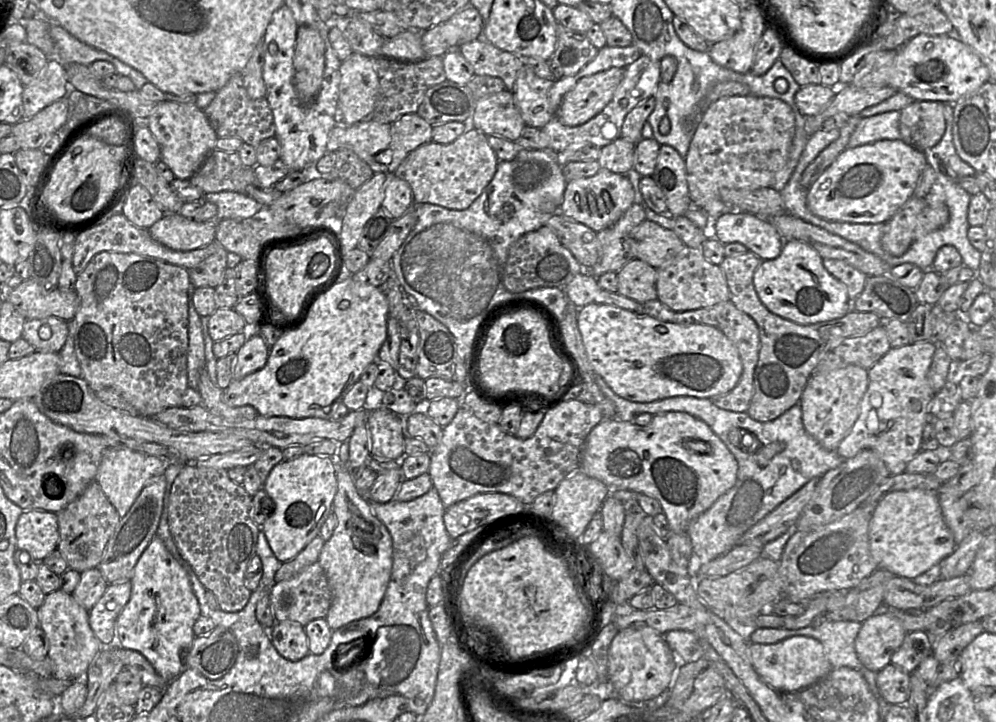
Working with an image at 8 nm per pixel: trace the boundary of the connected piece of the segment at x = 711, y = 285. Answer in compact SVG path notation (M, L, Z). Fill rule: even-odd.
M684 248L657 270L656 289L658 299L677 312L707 308L729 301L727 281L719 265L709 262L701 248Z

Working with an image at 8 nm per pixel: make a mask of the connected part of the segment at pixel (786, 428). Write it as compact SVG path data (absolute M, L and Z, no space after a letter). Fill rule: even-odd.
M594 372L594 381L598 388L615 406L615 418L624 422L632 422L634 418L642 413L656 415L666 412L685 412L706 423L711 430L721 439L738 463L737 481L733 488L722 495L707 511L695 518L687 528L694 552L694 574L699 578L699 567L724 555L735 547L743 534L761 521L767 514L774 510L784 500L798 491L802 486L813 478L821 478L827 471L836 468L844 458L835 451L822 447L805 430L802 422L802 410L799 404L795 404L782 415L769 422L759 422L751 418L746 412L733 412L715 406L709 398L695 398L690 396L669 397L653 402L638 403L631 402L616 395L605 381ZM772 443L785 444L785 448L771 458L765 467L758 462L757 453L759 449ZM792 460L800 462L800 470L794 470L791 466Z

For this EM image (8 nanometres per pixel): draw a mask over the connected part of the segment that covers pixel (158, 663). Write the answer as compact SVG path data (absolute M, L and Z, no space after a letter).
M155 535L138 559L129 582L129 601L115 622L115 645L142 654L169 682L187 668L187 656L195 639L193 625L201 616L189 572Z

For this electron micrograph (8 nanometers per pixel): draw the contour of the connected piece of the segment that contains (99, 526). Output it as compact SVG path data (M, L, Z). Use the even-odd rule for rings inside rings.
M93 481L73 502L57 513L59 551L67 563L68 569L79 573L98 567L106 545L121 517L110 503L101 487Z

